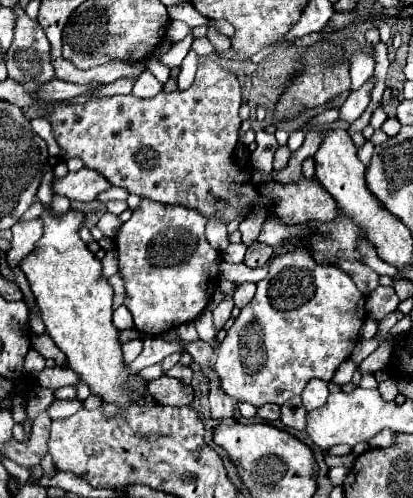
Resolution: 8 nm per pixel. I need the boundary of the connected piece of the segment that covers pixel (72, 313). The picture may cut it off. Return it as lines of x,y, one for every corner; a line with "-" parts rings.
44,206
38,218
42,220
44,234
34,250
20,260
20,270
26,274
36,296
46,332
66,354
68,366
90,386
92,394
100,394
104,402
118,406
126,402
154,404
146,390
124,390
130,372
122,360
118,330
112,324
112,286
102,274
102,262
80,238
80,228
86,220
84,212
68,210
54,214
50,206

